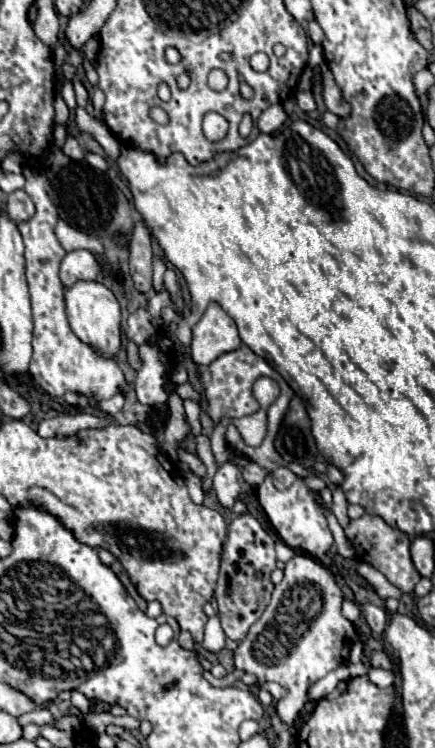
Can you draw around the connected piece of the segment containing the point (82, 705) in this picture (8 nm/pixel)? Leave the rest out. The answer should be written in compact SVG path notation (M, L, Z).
M72 692L72 706L78 708L82 714L88 714L90 712L90 700L82 694L82 692Z

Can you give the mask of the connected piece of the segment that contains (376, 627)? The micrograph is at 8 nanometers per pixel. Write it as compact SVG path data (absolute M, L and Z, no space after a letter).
M366 604L364 606L364 618L368 622L368 626L372 628L372 632L384 632L386 628L386 612L382 606L374 606L374 604Z

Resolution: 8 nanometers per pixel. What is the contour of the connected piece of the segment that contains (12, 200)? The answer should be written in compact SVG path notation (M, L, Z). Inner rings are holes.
M14 190L6 196L6 212L12 220L24 222L34 214L34 204L24 190Z

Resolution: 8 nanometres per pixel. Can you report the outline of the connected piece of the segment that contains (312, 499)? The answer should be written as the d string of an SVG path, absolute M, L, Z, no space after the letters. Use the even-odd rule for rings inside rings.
M266 478L260 486L258 486L258 500L260 506L264 508L266 516L270 518L272 526L276 528L276 532L280 534L280 538L284 540L284 544L288 544L294 550L302 550L312 554L314 558L324 558L326 552L332 546L332 532L328 528L328 522L324 518L322 512L322 504L318 502L318 496L306 486L304 478L298 478L290 488L286 490L276 490L272 484L272 478Z

